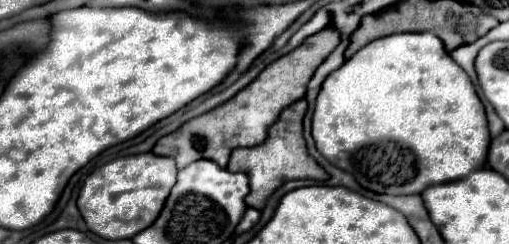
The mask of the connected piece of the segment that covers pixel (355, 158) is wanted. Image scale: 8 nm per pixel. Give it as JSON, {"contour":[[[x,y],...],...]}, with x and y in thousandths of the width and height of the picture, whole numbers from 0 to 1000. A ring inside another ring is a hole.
{"contour":[[[784,135],[784,143],[737,160],[725,184],[717,184],[713,201],[705,201],[662,291],[654,291],[639,324],[639,340],[623,389],[619,463],[615,463],[615,570],[619,570],[627,627],[646,668],[690,709],[705,742],[705,758],[713,758],[717,775],[737,783],[737,791],[760,791],[760,799],[811,799],[811,791],[827,791],[831,775],[839,775],[847,758],[882,750],[882,742],[917,725],[921,709],[929,709],[953,676],[957,611],[961,611],[961,578],[965,578],[949,430],[945,430],[921,316],[914,307],[914,291],[906,291],[906,275],[898,275],[898,258],[890,258],[890,242],[882,234],[882,217],[870,193],[870,168],[862,152],[855,152],[851,135]]]}

